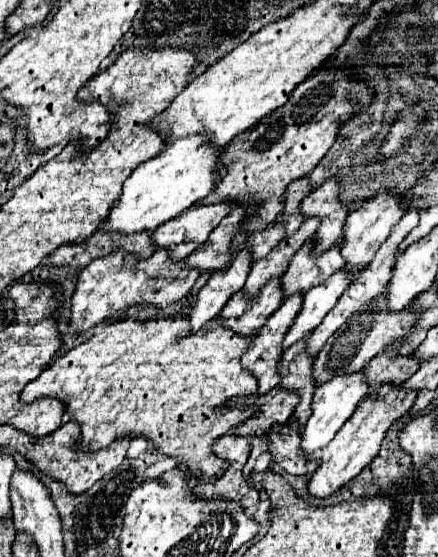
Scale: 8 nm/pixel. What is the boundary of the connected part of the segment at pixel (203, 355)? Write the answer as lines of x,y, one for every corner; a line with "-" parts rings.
130,308
128,314
114,324
102,328
88,342
64,352
54,364
50,364
34,382
28,382
20,394
24,404
38,398
56,398
66,406
70,420
80,426
78,448
84,452
98,452
108,448
118,438
144,436
158,452
178,460
178,466
186,470
192,480
214,482
224,474
226,462
212,454
210,446
214,438
230,432
234,426
244,422
254,414
254,410
228,410
226,400
238,396
250,396
258,390
254,378
246,374
240,366
242,350
250,344
252,336
240,336
216,324
216,320
206,322
198,332
190,332
184,314
174,314
172,318
154,316
150,320
140,320
136,310

